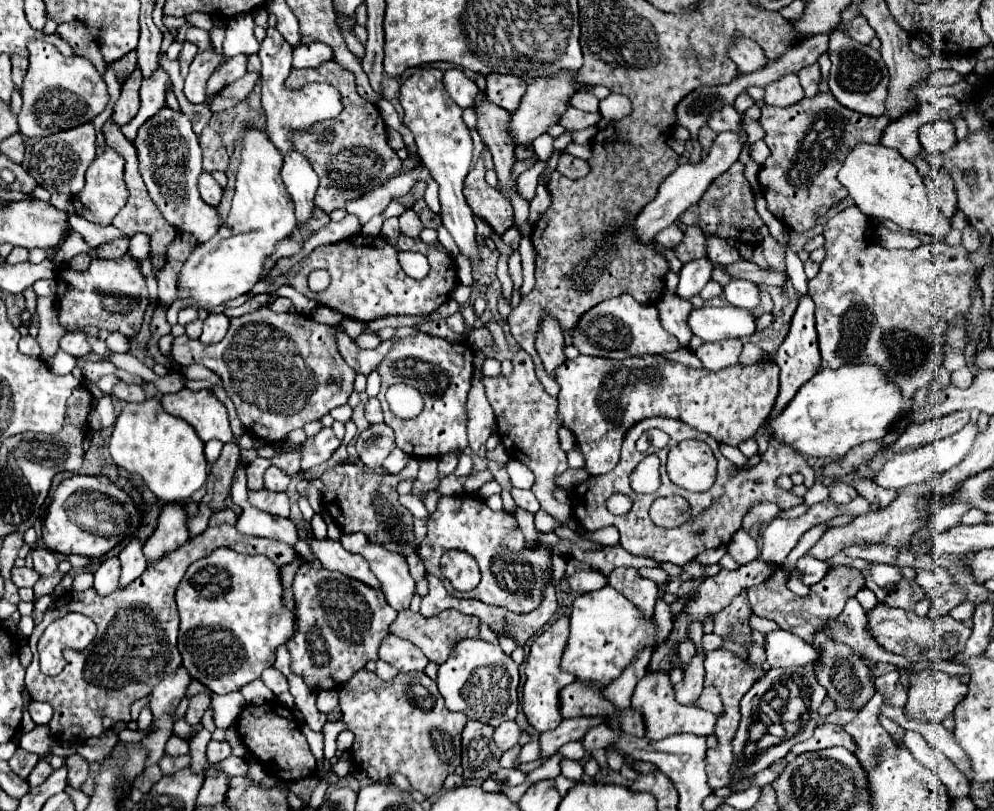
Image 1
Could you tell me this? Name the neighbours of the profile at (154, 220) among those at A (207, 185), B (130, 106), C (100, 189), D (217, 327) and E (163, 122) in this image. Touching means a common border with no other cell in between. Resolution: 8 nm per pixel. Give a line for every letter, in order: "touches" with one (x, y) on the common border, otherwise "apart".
A: apart
B: touches (115, 123)
C: touches (123, 178)
D: apart
E: touches (148, 192)

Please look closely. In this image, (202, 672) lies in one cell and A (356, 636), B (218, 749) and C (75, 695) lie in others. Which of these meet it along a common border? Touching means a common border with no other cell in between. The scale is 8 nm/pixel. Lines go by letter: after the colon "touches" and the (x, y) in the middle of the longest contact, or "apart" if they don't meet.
A: touches (294, 626)
B: apart
C: touches (185, 573)

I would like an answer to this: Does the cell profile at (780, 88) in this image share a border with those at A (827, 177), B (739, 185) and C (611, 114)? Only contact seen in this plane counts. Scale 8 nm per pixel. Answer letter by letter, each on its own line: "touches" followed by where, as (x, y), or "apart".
A: touches (785, 106)
B: apart
C: apart

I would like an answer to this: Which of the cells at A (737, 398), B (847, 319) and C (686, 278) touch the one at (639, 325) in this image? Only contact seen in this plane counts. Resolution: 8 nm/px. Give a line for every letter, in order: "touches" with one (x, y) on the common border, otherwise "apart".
A: touches (622, 358)
B: apart
C: apart

